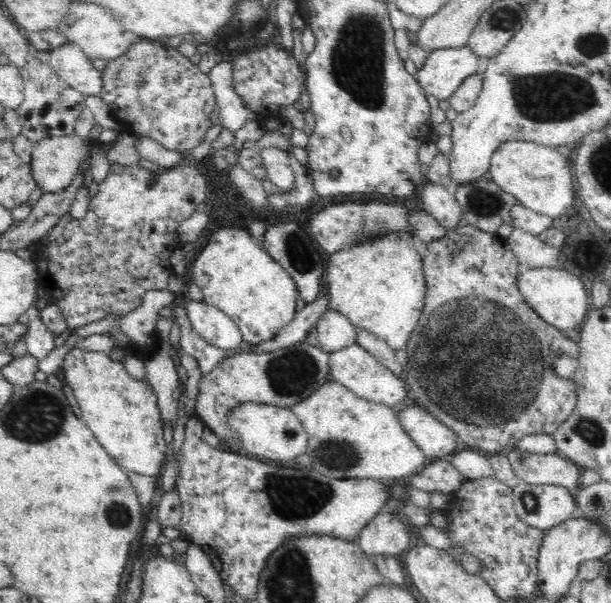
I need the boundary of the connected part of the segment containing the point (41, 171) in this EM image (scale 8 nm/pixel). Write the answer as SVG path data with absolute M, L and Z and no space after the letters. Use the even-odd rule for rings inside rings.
M75 133L64 137L44 137L33 146L30 174L43 192L60 193L81 170L87 149Z

